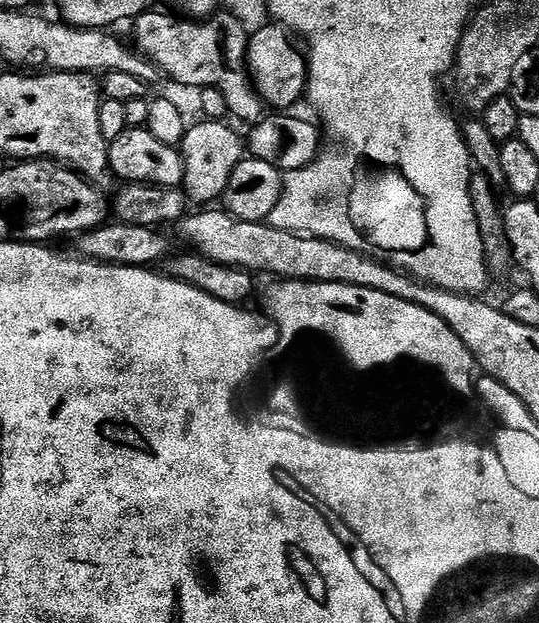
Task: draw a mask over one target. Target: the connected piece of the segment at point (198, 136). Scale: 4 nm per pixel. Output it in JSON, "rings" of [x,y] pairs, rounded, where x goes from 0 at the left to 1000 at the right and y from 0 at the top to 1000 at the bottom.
{"rings":[[[382,191],[371,193],[371,201],[356,199],[353,205],[349,205],[347,215],[340,220],[340,231],[336,234],[336,244],[340,249],[340,295],[336,299],[341,310],[347,313],[349,324],[360,326],[362,323],[365,327],[364,331],[369,332],[384,332],[390,331],[393,326],[404,324],[408,318],[414,315],[414,308],[417,307],[417,300],[425,294],[425,281],[432,281],[432,274],[436,270],[443,266],[455,257],[455,226],[442,220],[440,215],[434,213],[432,209],[427,207],[427,199],[410,196],[410,194],[388,194]]]}

